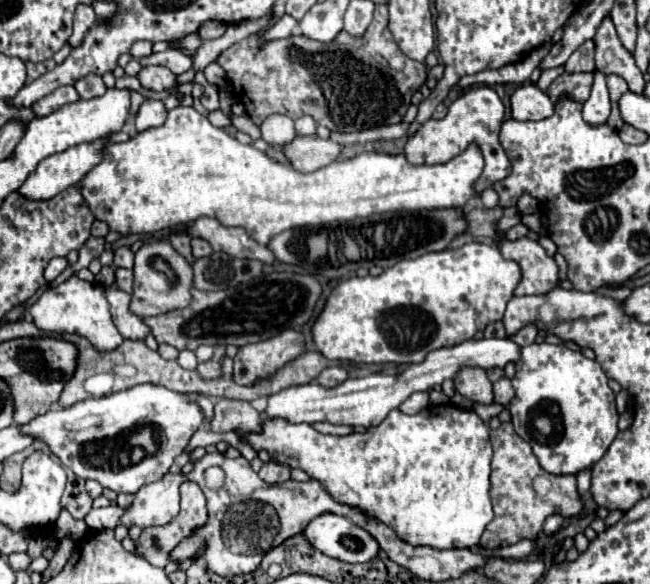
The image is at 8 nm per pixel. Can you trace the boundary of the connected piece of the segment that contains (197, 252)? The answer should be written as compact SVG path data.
M192 238L192 254L194 258L202 258L202 256L210 256L212 254L212 248L206 240L202 238Z

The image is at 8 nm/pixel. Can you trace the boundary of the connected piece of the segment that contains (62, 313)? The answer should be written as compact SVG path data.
M78 276L68 278L66 282L62 282L56 288L50 288L42 294L42 298L30 308L32 320L40 330L46 332L56 332L56 334L80 334L86 336L98 350L114 350L116 346L122 344L122 336L116 330L116 326L112 324L110 318L110 306L102 294L102 286L98 284L88 284L84 280L80 280Z

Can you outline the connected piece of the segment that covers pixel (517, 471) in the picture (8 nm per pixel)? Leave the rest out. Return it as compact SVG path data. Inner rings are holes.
M510 422L496 430L490 430L490 440L494 448L492 474L490 474L490 498L494 506L494 520L486 526L480 546L500 548L512 546L524 538L534 540L542 532L542 524L550 514L576 516L582 512L582 500L576 492L576 476L554 476L542 470L532 448L524 442ZM542 478L550 480L550 488L542 494Z

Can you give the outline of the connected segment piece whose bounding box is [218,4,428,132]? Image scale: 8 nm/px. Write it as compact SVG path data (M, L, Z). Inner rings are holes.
M384 4L376 6L374 18L362 38L354 38L342 30L330 44L306 36L290 36L262 46L262 36L256 34L226 48L218 56L218 64L226 70L238 100L242 92L248 116L256 126L272 114L284 114L292 120L308 114L330 132L358 132L374 124L400 122L412 94L428 80L428 68L418 64L418 60L410 60L398 48L388 30L388 8ZM388 64L400 64L402 70L396 72Z

